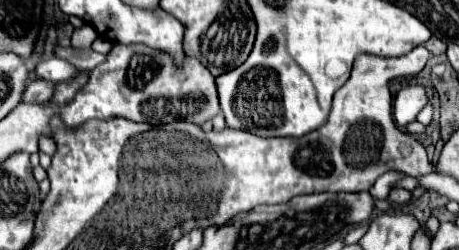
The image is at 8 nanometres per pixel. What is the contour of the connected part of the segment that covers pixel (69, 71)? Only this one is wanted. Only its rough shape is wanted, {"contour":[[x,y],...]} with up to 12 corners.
{"contour":[[50,58],[36,66],[38,78],[68,82],[80,74],[68,60]]}

